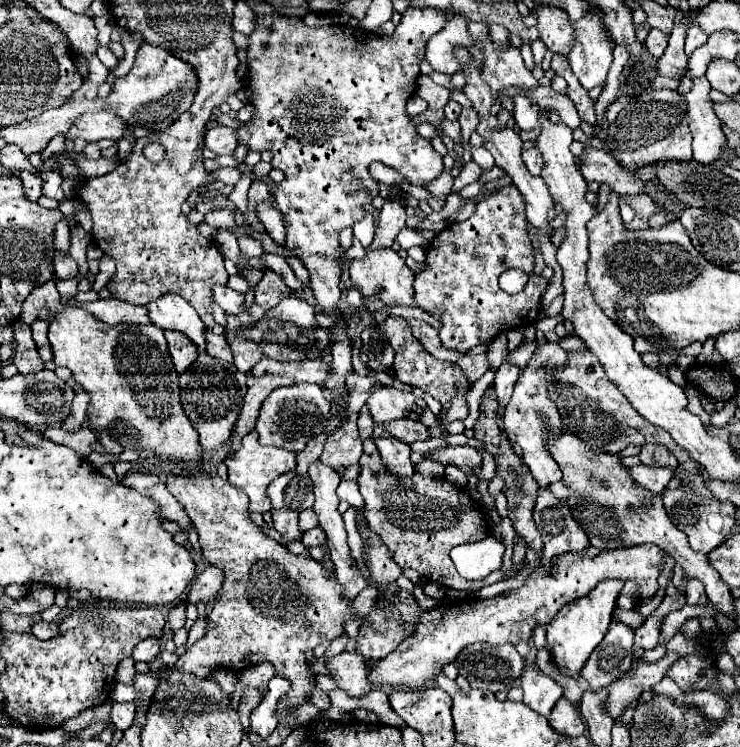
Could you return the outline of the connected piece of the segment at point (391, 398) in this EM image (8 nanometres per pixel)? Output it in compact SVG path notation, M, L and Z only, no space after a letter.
M395 387L377 389L367 401L367 407L375 423L405 419L411 413L413 405L415 405L415 395L407 391L399 391Z

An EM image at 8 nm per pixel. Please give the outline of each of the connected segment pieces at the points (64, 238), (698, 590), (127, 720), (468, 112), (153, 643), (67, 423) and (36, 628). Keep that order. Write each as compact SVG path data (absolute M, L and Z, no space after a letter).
M65 219L55 227L55 251L69 253L69 227Z
M689 579L687 587L685 587L685 597L689 605L709 605L709 599L705 595L705 587L701 585L701 581L697 579Z
M115 703L113 711L111 711L111 721L115 723L117 729L125 731L133 725L133 717L135 717L135 703Z
M463 109L459 115L459 123L461 123L461 143L465 143L465 141L469 141L471 133L477 129L479 117L473 109Z
M149 637L149 639L143 639L135 649L133 649L133 659L135 661L153 661L157 655L161 653L161 639L155 639L155 637Z
M85 391L75 395L75 399L71 403L71 413L63 421L65 431L77 431L85 425L85 421L87 421L87 403L89 403L89 395Z
M39 621L33 625L31 633L37 639L53 639L57 635L57 623L55 621Z

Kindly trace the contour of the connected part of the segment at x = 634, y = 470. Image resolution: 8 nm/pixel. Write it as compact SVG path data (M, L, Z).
M637 465L629 469L631 477L641 483L643 487L647 487L653 493L663 493L667 483L673 477L673 471L669 467L647 467L647 465Z

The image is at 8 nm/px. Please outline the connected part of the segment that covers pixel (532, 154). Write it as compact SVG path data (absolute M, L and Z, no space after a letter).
M537 149L523 151L523 161L525 161L525 167L529 169L531 175L535 175L535 177L541 175L541 169L543 169L543 157L541 157L541 151L537 151Z

